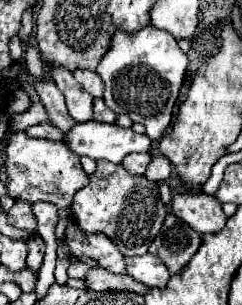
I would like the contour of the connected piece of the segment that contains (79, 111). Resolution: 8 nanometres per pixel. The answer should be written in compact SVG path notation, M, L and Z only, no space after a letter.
M48 65L48 73L58 89L66 97L68 113L74 121L90 121L92 119L92 97L80 87L80 83L72 77L72 73L62 65Z

